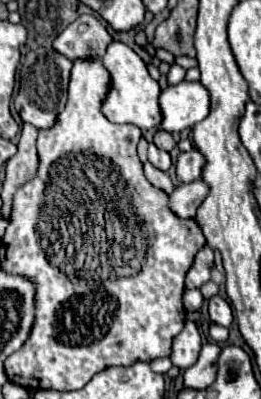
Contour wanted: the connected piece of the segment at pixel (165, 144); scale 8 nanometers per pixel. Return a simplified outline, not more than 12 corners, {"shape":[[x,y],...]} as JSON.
{"shape":[[156,131],[152,143],[158,149],[172,151],[176,141],[170,133]]}

